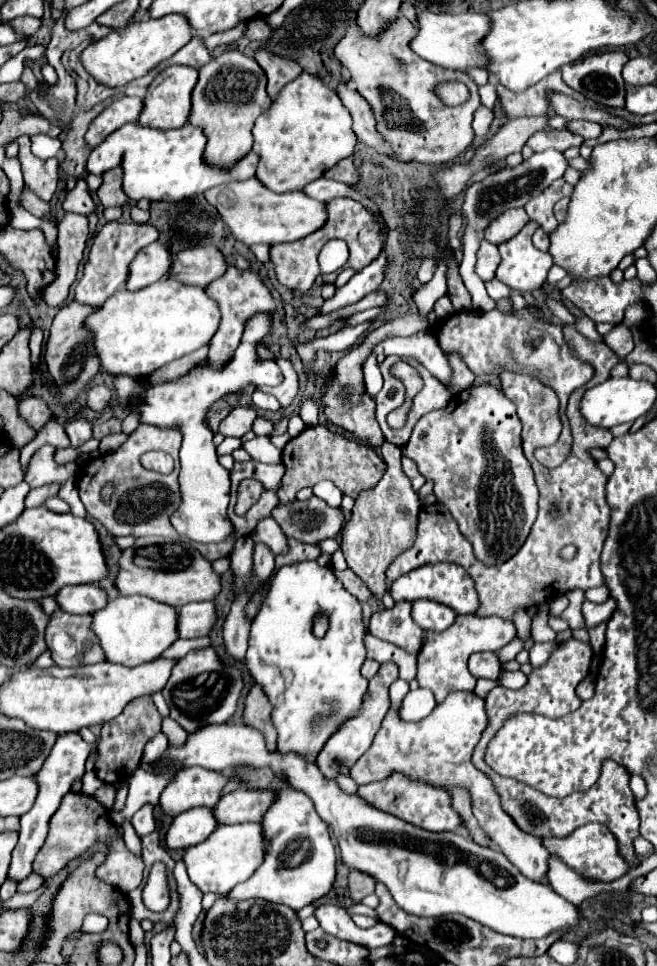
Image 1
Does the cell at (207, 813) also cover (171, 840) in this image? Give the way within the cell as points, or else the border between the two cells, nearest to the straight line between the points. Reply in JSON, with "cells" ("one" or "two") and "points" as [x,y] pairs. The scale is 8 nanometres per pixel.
{"cells":"one","points":[[186,819]]}

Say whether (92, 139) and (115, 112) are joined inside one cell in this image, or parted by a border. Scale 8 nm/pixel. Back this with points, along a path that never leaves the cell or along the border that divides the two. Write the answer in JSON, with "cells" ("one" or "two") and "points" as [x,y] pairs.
{"cells":"one","points":[[109,128]]}

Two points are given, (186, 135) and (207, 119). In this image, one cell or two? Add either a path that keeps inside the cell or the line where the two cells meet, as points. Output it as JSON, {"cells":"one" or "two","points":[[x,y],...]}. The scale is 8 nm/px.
{"cells":"two","points":[[188,123],[198,126],[205,131],[208,142],[204,149],[204,159],[213,166],[230,168],[237,160],[244,158],[249,152],[252,152]]}

